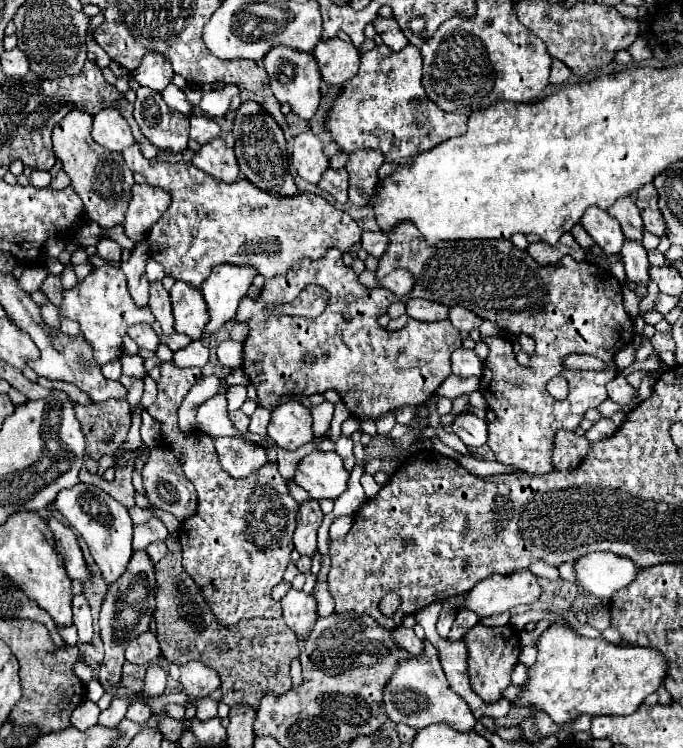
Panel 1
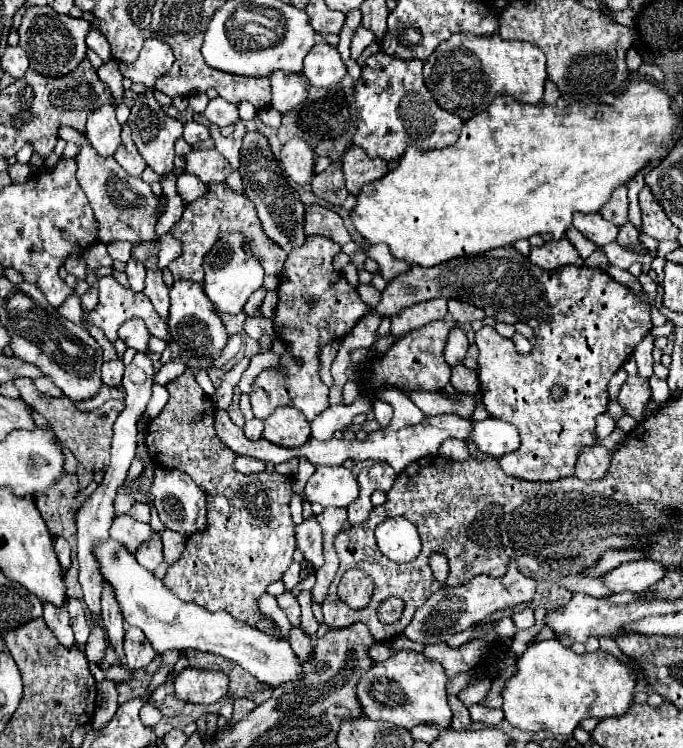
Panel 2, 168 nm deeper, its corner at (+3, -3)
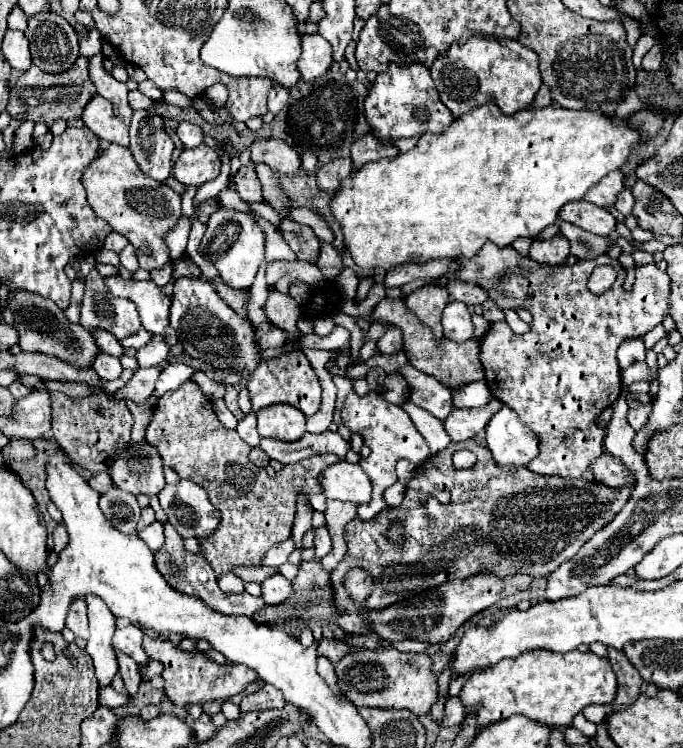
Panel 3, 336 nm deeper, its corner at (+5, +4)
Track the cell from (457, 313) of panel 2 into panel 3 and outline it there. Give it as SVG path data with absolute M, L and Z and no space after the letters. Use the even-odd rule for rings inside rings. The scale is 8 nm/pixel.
M451 278L445 286L451 294L451 300L459 300L465 302L467 306L475 306L475 304L483 304L489 296L485 294L485 290L481 290L481 286L469 284L469 282L461 282L457 278Z

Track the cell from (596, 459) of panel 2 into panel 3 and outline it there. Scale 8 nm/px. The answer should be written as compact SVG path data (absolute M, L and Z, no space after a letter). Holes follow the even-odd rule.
M601 454L593 464L591 470L595 474L595 480L599 480L601 484L607 484L611 488L623 488L629 484L635 484L633 472L621 462L621 458L615 460L615 456L611 454Z

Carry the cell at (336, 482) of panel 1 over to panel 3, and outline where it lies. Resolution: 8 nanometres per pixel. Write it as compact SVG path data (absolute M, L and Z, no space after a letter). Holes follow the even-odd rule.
M341 460L321 474L323 494L335 500L347 500L353 504L365 504L371 498L371 482L369 476L363 474L359 464L349 464Z

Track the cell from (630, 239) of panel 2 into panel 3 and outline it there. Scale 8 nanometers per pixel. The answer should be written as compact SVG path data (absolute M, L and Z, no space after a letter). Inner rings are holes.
M625 174L625 186L623 186L623 190L621 190L621 194L617 196L617 202L615 202L615 208L623 214L623 216L627 216L627 214L631 214L631 210L633 210L633 194L631 194L631 186L627 186L627 174Z

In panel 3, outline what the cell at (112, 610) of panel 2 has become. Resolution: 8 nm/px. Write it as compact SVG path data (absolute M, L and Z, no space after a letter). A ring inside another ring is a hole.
M117 654L117 660L119 660L119 674L123 676L125 688L127 688L129 696L133 698L137 694L137 690L139 690L139 684L141 684L139 664L135 664L133 658L129 658L125 654Z

